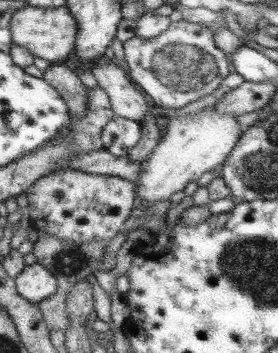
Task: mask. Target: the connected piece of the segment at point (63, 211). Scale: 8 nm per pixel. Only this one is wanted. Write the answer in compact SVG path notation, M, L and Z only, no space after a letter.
M55 170L25 190L29 226L34 234L47 234L71 242L110 240L131 216L135 183L116 176L85 174L81 170Z

